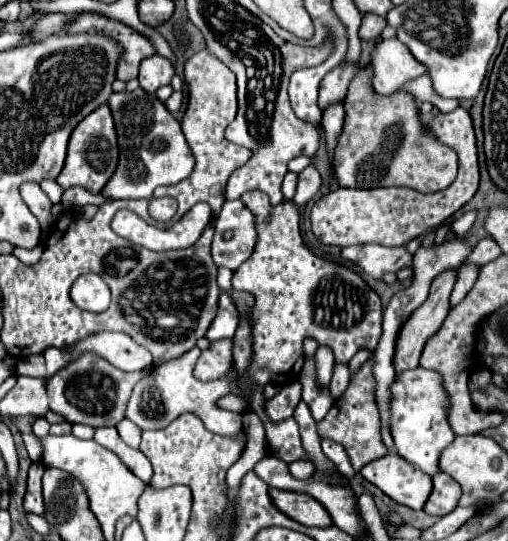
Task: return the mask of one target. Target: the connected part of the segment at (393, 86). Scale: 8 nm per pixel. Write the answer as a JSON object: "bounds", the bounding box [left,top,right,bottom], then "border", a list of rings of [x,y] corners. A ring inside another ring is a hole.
{"bounds":[370,37,428,95],"border":[[[396,37],[378,41],[370,63],[374,65],[374,89],[382,95],[392,95],[404,83],[428,73],[426,65],[416,61],[408,47]]]}

